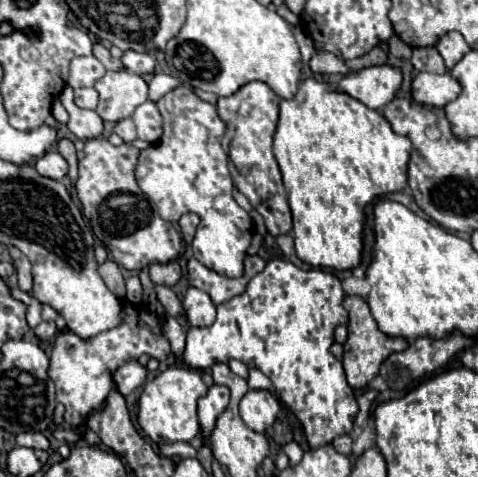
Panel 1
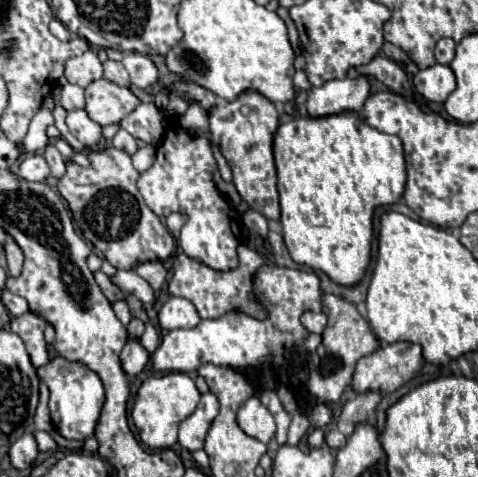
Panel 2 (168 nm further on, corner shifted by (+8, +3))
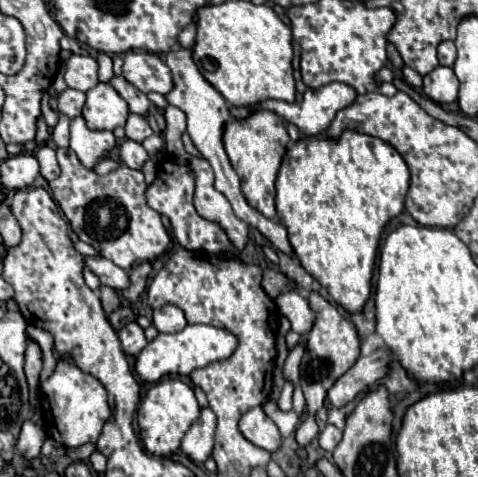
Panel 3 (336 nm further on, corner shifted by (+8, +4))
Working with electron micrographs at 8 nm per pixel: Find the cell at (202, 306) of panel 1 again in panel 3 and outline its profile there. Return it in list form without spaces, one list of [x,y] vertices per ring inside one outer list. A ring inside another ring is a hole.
[[[168,304],[168,306],[154,310],[152,324],[156,326],[158,332],[180,332],[186,326],[186,318],[178,306]]]

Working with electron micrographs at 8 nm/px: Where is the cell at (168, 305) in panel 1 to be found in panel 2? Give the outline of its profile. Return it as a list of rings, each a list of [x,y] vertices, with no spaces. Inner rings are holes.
[[[118,271],[112,277],[112,281],[126,293],[134,293],[142,303],[154,303],[154,299],[156,299],[150,283],[146,279],[142,279],[140,275],[136,275],[134,271]]]

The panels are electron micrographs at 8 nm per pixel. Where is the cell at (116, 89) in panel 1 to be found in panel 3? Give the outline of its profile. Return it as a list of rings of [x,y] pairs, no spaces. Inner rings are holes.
[[[98,84],[86,92],[82,118],[90,130],[114,130],[126,124],[128,104],[110,84]]]

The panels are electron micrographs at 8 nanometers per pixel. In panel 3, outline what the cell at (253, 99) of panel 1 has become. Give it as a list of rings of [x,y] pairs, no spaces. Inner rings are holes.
[[[256,110],[246,120],[232,120],[230,124],[226,124],[226,130],[224,130],[224,146],[236,174],[242,180],[242,194],[266,218],[276,218],[274,182],[276,182],[280,162],[286,154],[288,142],[290,138],[288,138],[284,120],[278,114],[268,110]]]

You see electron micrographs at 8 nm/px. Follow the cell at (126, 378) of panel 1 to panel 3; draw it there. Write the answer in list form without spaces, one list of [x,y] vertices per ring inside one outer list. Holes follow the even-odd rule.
[[[136,322],[126,324],[126,326],[118,332],[118,338],[120,338],[120,344],[122,344],[124,352],[130,354],[130,356],[136,356],[136,354],[148,344],[148,340],[146,340],[146,336],[144,336],[144,330],[142,330]]]

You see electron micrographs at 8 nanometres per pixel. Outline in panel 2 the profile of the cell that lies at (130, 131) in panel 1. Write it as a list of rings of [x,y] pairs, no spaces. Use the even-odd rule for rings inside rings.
[[[118,129],[118,133],[114,135],[114,139],[112,139],[112,145],[116,147],[116,149],[122,149],[122,151],[128,151],[130,155],[138,149],[136,147],[136,141],[134,141],[134,137],[126,131],[126,129]]]

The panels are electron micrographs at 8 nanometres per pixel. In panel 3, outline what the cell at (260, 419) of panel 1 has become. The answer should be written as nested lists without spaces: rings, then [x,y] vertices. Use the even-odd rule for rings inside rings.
[[[260,406],[248,410],[248,414],[244,414],[240,418],[240,432],[254,446],[258,446],[270,454],[276,452],[282,444],[282,436],[278,432],[278,426],[264,414],[264,410]]]

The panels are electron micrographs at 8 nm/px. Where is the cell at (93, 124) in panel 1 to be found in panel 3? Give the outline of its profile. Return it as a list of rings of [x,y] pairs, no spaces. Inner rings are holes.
[[[82,116],[70,122],[70,148],[76,152],[78,160],[92,170],[116,148],[116,136],[108,130],[90,130]]]

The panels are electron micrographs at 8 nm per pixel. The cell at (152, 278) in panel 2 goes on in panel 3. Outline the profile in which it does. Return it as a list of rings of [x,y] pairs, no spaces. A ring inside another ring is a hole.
[[[146,262],[146,264],[138,264],[134,266],[130,272],[128,272],[128,280],[130,280],[130,286],[126,290],[122,290],[122,296],[130,302],[138,300],[138,296],[144,292],[146,288],[146,280],[148,280],[148,274],[152,272],[152,266]]]

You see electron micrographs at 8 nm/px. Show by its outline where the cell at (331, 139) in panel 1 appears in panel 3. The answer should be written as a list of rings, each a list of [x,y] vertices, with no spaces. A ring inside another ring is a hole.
[[[346,130],[336,142],[324,136],[292,142],[282,160],[276,180],[276,212],[280,224],[288,230],[288,240],[304,270],[314,276],[346,312],[364,310],[372,292],[372,272],[384,226],[404,210],[404,198],[410,184],[410,170],[402,156],[382,142],[354,130]]]

